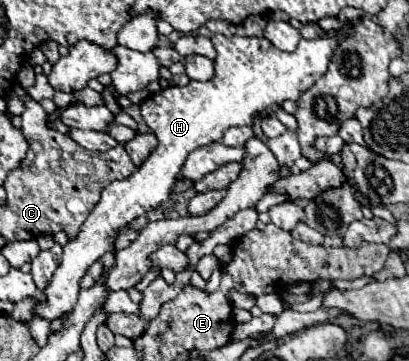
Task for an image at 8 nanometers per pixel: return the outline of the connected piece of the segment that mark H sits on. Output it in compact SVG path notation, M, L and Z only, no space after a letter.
M345 24L337 30L329 30L323 38L301 38L295 52L283 52L263 36L243 38L215 34L211 41L217 57L215 76L211 80L191 80L187 86L169 86L157 94L151 94L141 104L141 116L157 136L159 146L151 152L151 156L141 164L137 172L123 180L111 182L103 190L99 204L81 226L79 236L63 248L63 260L55 270L49 286L43 290L47 302L39 304L35 312L47 320L55 320L71 312L77 302L79 282L85 272L105 252L113 250L113 242L119 230L127 228L129 222L147 214L169 198L171 188L181 172L181 162L185 162L193 150L211 142L219 142L227 128L251 124L255 116L275 114L285 100L297 100L327 72L335 48L343 38L349 36L351 28L351 24Z

